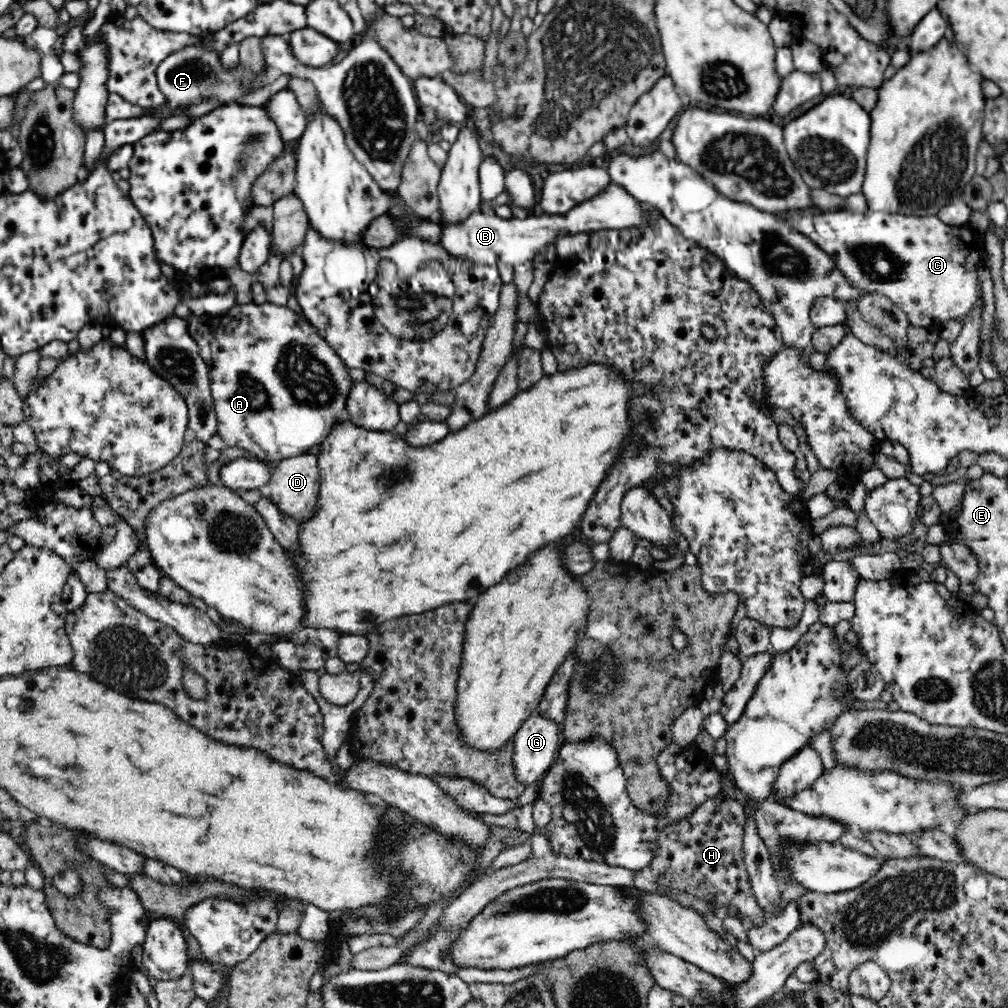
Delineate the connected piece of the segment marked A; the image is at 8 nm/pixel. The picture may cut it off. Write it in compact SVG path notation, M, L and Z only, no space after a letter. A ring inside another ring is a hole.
M268 300L262 304L236 303L219 316L190 313L184 319L209 370L213 407L218 419L217 434L226 446L245 448L262 462L278 463L321 444L334 425L347 419L346 397L354 384L349 367L318 334L317 328L289 307Z

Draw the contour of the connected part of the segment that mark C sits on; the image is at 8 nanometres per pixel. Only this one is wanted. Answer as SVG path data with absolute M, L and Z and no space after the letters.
M818 207L788 209L776 215L794 232L812 238L812 243L833 259L837 269L854 288L890 297L894 305L906 312L908 321L914 326L928 329L935 319L962 322L980 302L982 287L978 270L985 267L985 233L978 232L969 224L948 225L937 215L914 216L870 210L867 213L826 213Z

